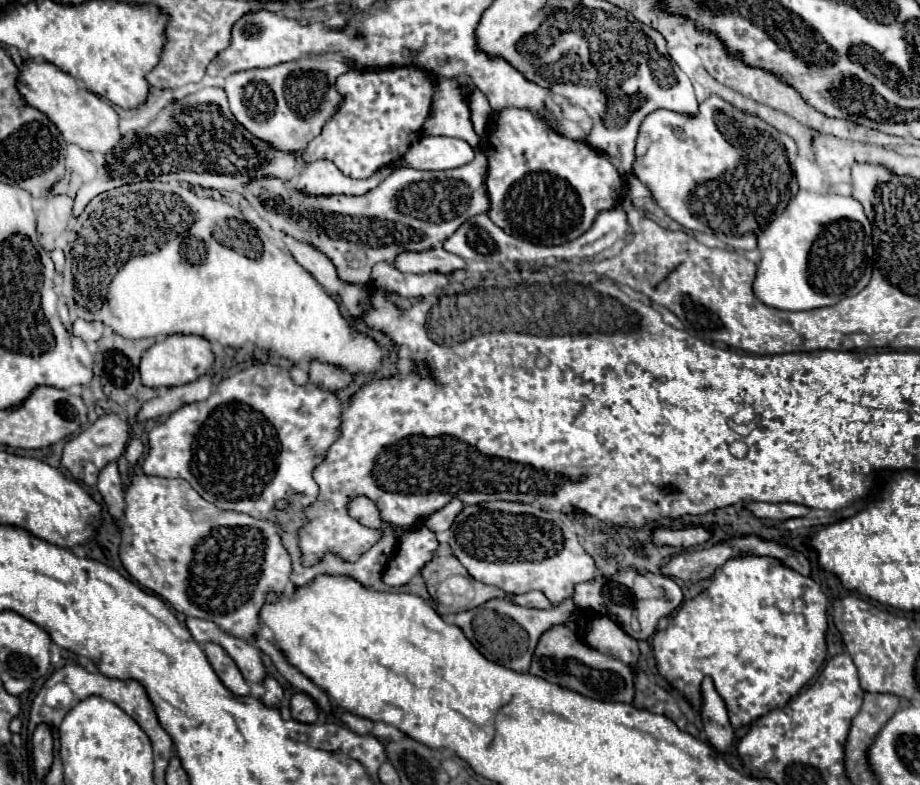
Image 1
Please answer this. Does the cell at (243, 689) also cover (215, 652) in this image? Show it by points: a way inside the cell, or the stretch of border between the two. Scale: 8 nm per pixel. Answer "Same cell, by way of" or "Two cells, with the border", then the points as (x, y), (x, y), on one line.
Same cell, by way of (229, 669)

